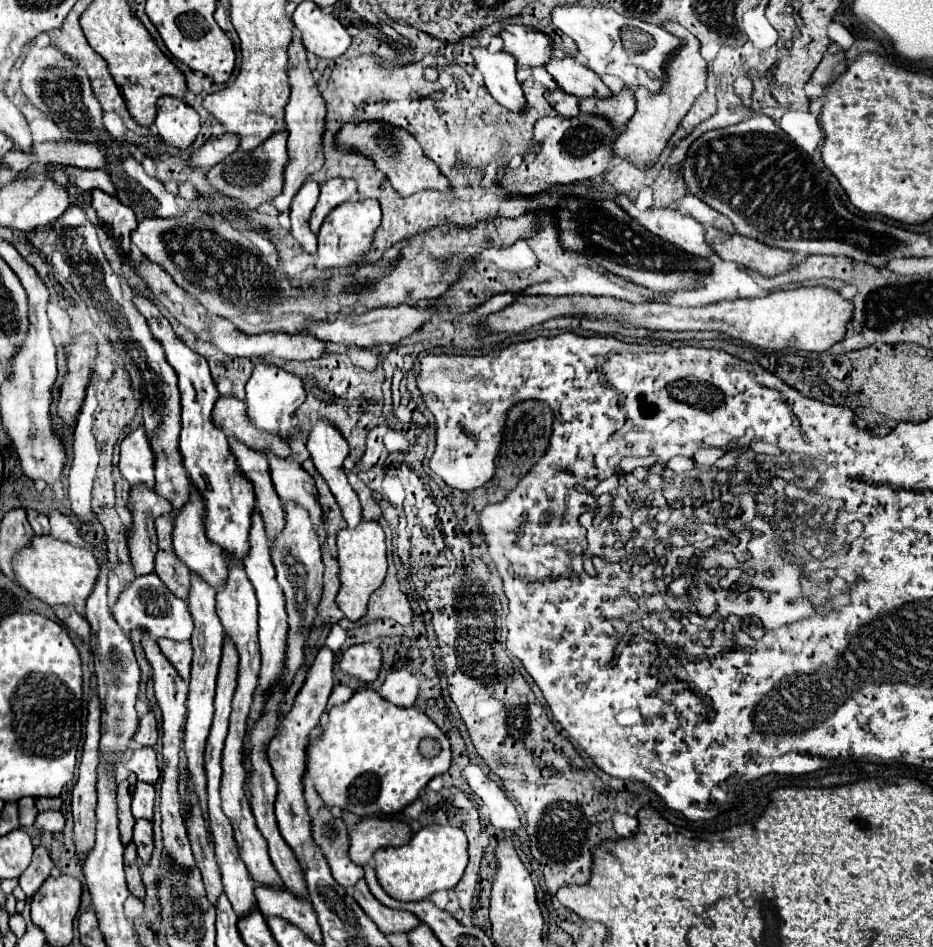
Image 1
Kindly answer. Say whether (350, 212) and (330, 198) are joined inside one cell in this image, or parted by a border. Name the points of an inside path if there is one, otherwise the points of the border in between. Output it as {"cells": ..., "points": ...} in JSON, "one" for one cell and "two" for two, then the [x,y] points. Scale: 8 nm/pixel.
{"cells":"two","points":[[316,234],[319,232],[325,217],[328,217],[329,213],[333,212],[333,209],[336,209],[341,203],[346,203],[355,198]]}

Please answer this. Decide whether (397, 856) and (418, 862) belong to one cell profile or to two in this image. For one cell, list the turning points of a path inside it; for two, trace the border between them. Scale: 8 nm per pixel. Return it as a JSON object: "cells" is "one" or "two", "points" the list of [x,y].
{"cells":"one","points":[[406,863]]}

